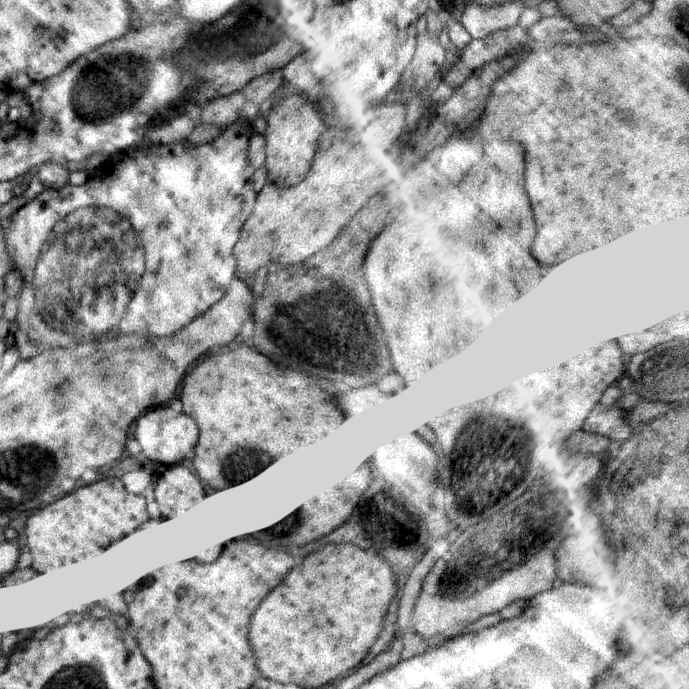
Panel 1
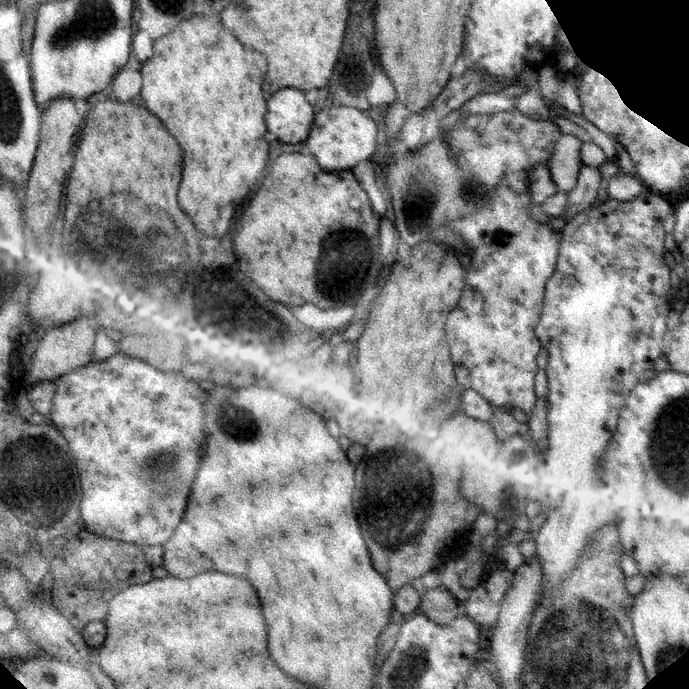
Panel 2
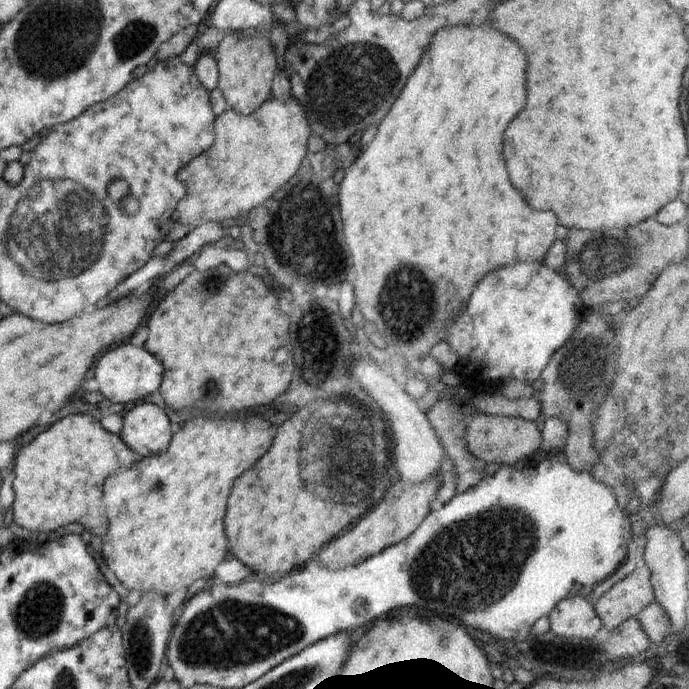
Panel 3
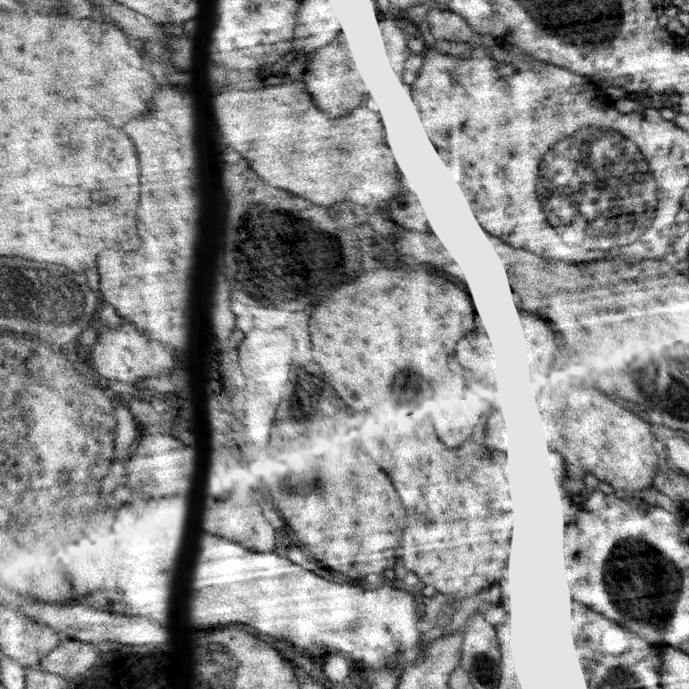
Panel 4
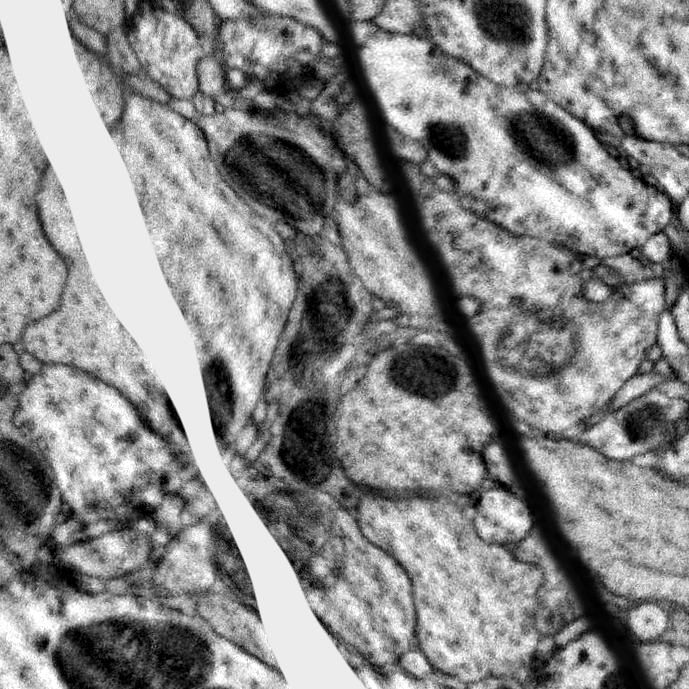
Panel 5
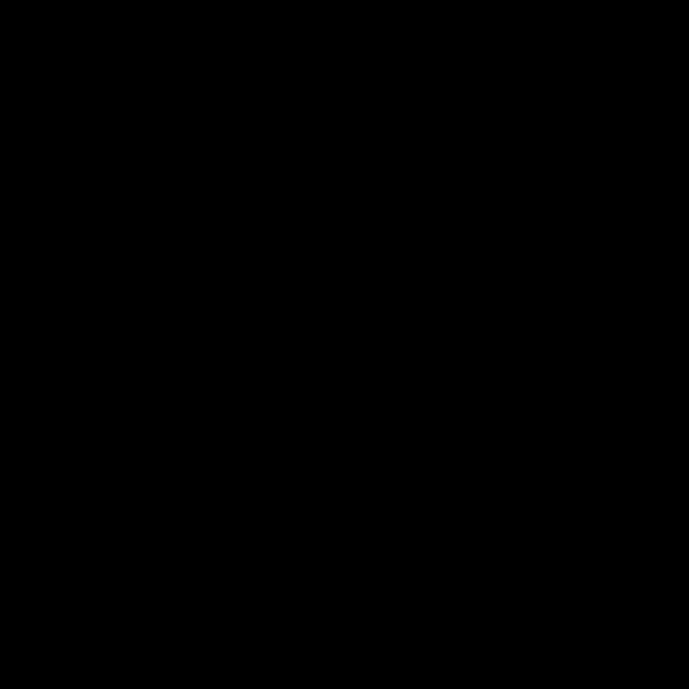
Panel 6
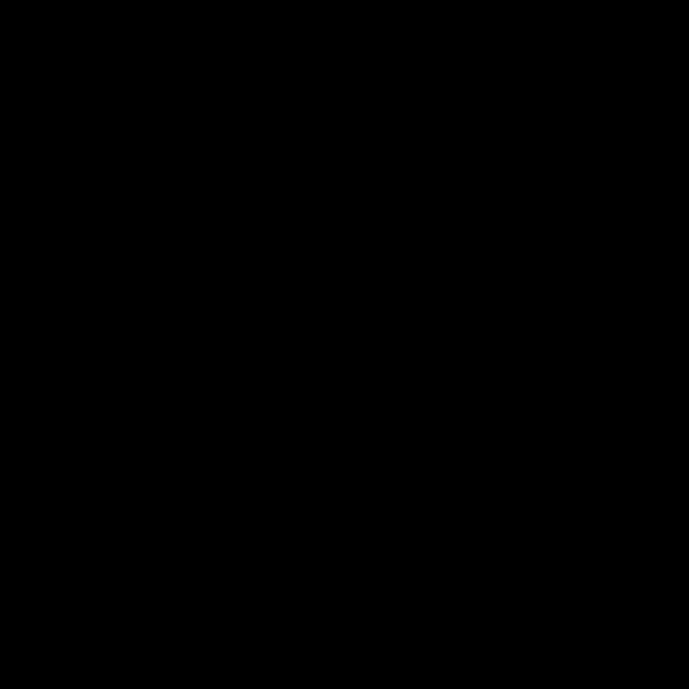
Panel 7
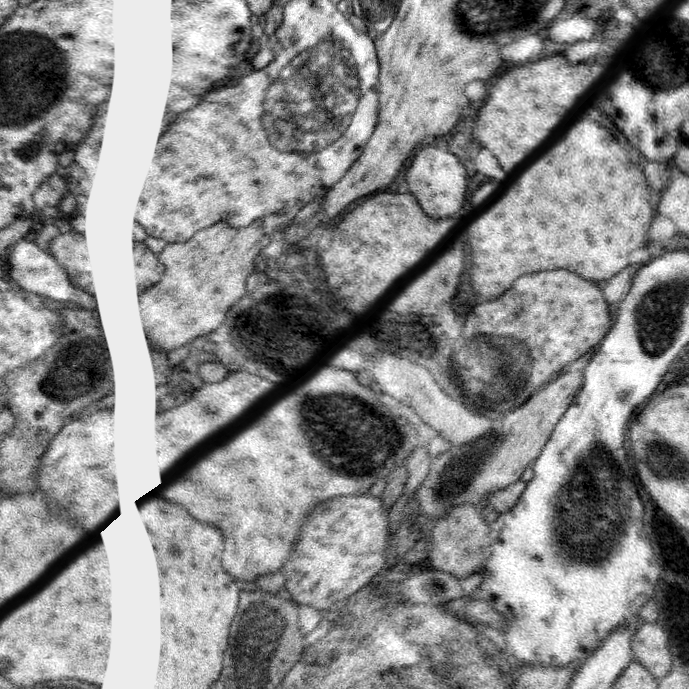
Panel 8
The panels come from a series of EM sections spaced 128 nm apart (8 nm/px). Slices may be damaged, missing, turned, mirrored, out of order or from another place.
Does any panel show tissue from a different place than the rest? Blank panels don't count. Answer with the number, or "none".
none

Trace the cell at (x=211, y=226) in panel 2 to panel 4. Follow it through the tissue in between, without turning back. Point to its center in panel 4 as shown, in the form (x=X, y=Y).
(x=459, y=537)

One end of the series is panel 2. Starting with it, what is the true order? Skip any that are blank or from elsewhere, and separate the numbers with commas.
2, 5, 3, 8, 4, 1

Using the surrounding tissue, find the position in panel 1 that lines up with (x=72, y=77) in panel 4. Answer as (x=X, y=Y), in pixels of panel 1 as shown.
(x=582, y=98)

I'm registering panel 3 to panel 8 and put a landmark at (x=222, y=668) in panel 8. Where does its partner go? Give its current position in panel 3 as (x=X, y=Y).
(x=645, y=217)

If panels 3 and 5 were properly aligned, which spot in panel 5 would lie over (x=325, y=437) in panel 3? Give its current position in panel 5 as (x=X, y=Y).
(x=320, y=531)

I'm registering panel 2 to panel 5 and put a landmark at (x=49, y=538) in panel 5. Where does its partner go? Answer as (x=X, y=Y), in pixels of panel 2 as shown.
(x=31, y=411)

